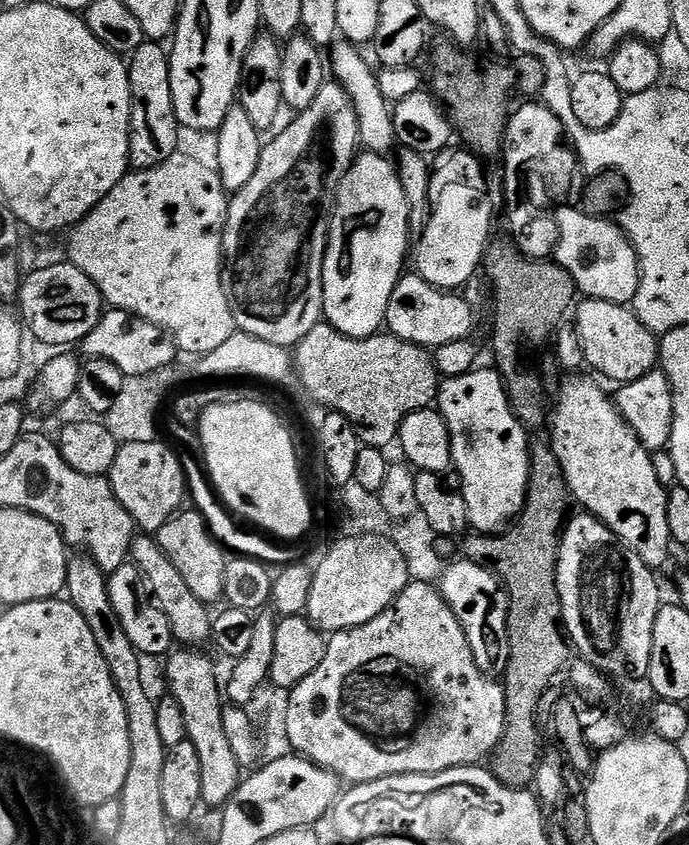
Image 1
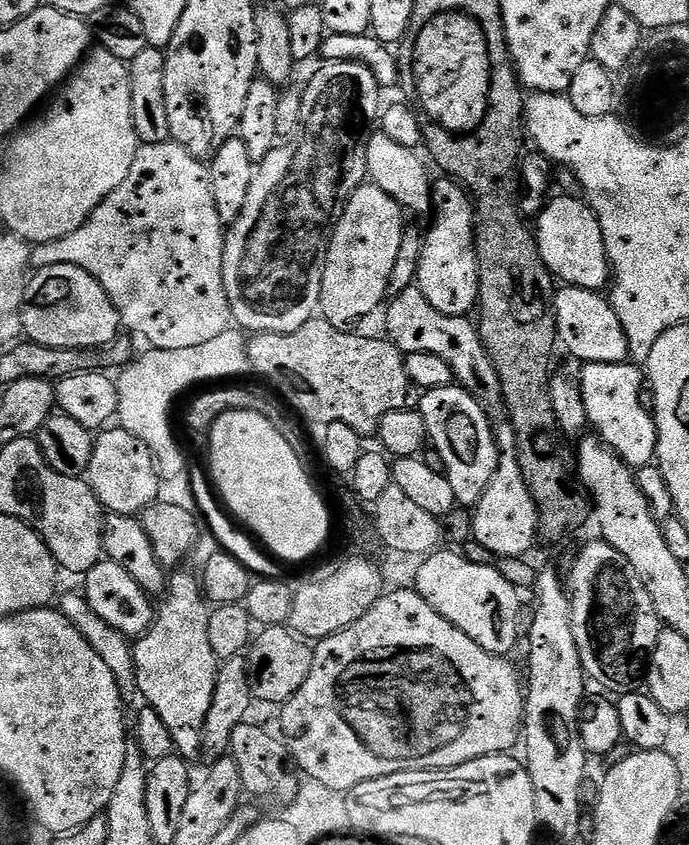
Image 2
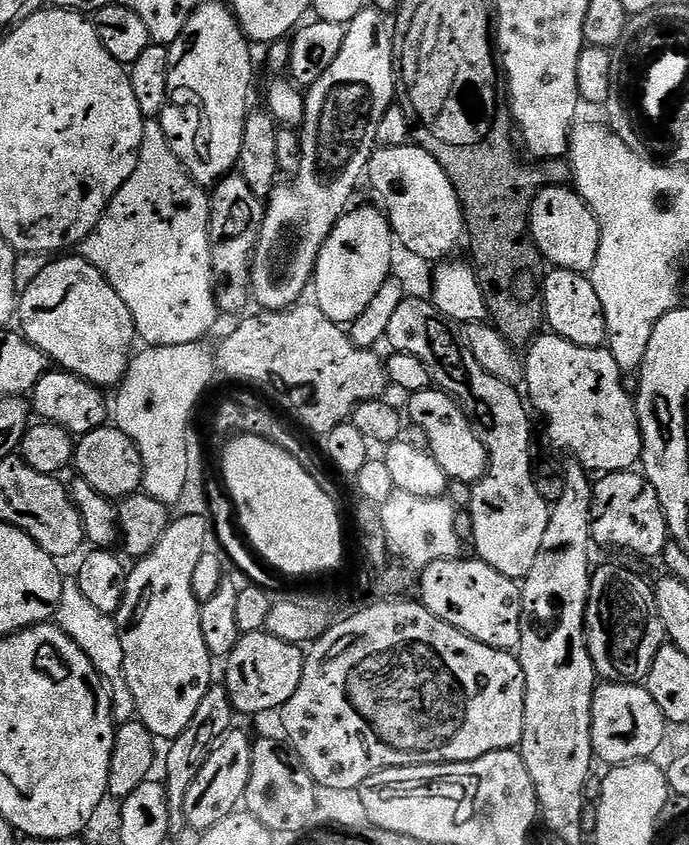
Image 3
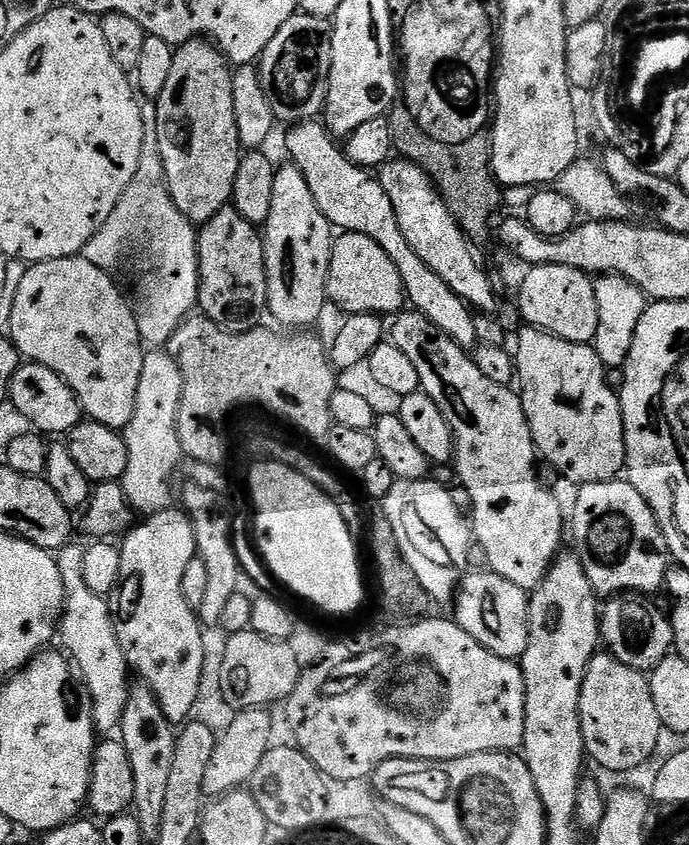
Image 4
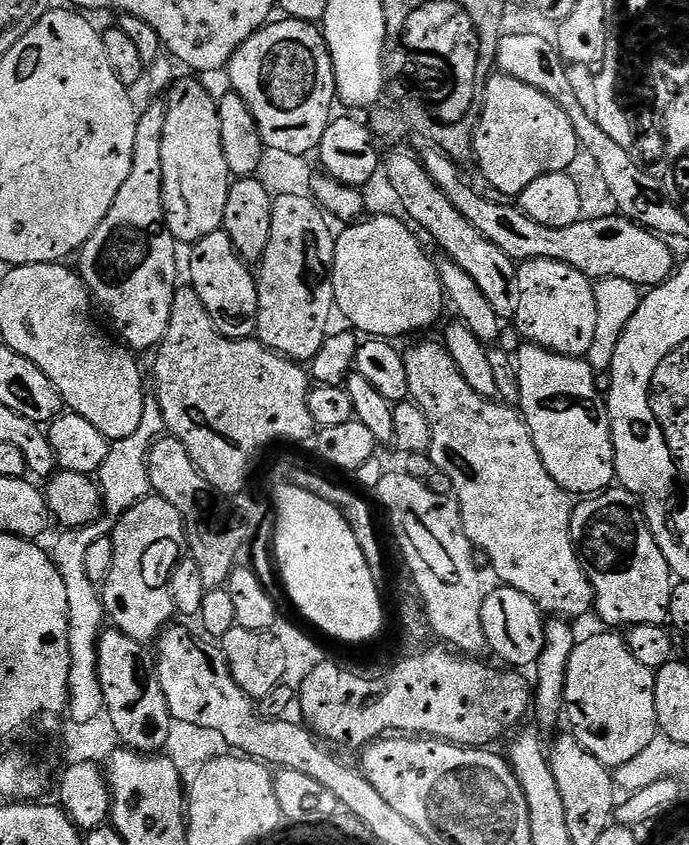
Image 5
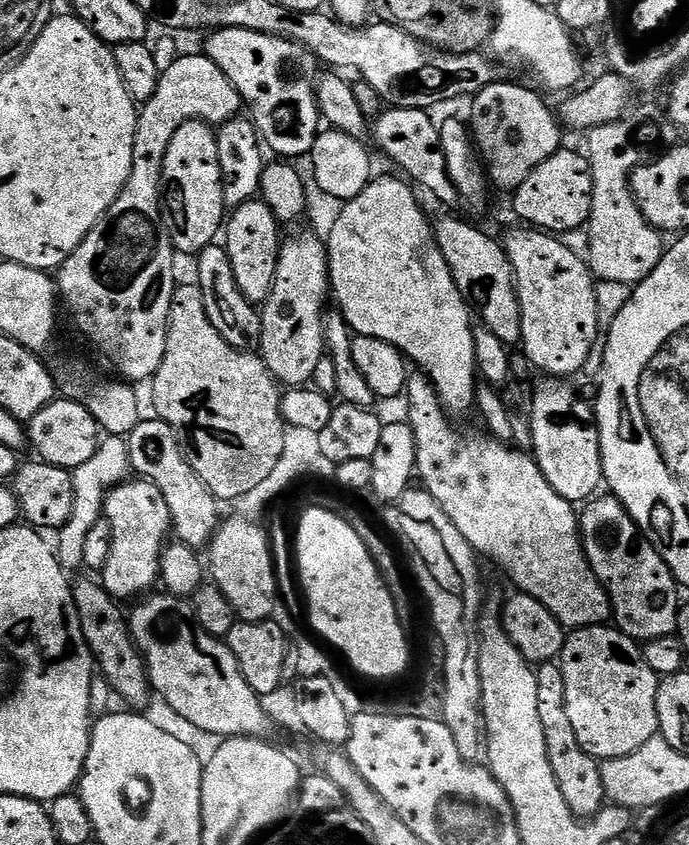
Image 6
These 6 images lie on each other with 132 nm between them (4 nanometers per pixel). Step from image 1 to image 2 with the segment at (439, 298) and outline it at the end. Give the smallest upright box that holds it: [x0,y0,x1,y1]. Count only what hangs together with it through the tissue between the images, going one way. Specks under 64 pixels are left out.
[384,286,505,421]

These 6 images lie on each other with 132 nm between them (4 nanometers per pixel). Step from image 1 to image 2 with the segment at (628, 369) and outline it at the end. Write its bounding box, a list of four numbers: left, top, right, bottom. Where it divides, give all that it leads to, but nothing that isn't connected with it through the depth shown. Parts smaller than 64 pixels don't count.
[555,286,629,364]

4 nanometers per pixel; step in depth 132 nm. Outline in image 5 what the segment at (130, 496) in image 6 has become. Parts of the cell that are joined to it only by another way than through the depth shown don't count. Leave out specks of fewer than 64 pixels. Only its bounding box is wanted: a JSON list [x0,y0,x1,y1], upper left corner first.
[102,494,186,645]

